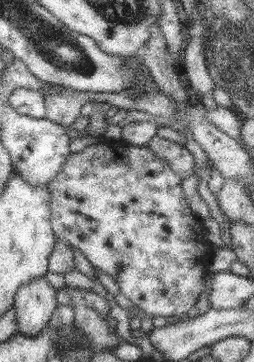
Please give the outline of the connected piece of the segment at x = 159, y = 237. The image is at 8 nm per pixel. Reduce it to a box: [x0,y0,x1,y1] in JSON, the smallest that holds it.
[47,139,212,318]

